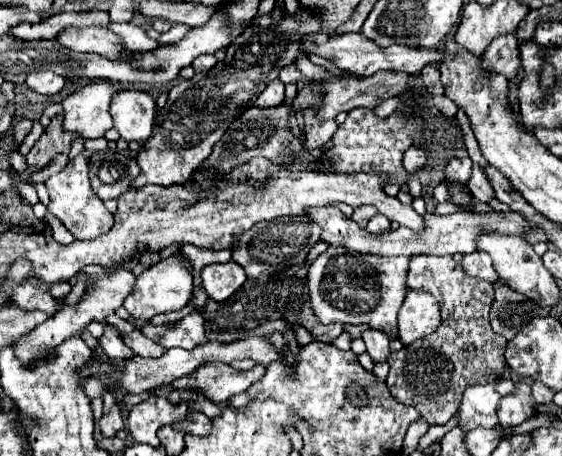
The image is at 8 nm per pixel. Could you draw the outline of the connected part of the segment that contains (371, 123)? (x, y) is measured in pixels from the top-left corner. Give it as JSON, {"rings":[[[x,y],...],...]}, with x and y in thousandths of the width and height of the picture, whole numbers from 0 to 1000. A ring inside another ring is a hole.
{"rings":[[[628,239],[617,248],[617,261],[610,274],[603,274],[603,283],[593,296],[593,322],[585,331],[578,331],[578,344],[585,353],[575,353],[571,375],[614,375],[614,379],[667,379],[674,388],[696,388],[696,397],[724,397],[724,379],[717,371],[717,336],[735,318],[746,314],[749,300],[749,283],[753,283],[753,265],[749,261],[721,261],[717,252],[696,252],[689,261],[674,261],[667,257],[664,239]]]}

